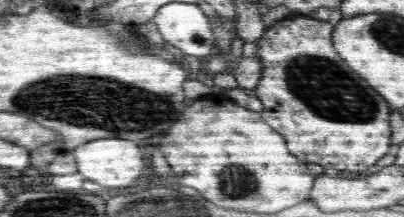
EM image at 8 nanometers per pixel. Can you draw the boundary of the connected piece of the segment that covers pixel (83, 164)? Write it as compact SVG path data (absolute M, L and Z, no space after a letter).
M97 138L97 141L90 141L85 145L80 145L73 151L75 151L75 157L77 157L79 173L83 175L83 178L89 179L89 181L97 181L103 187L127 187L143 171L141 151L133 141Z

